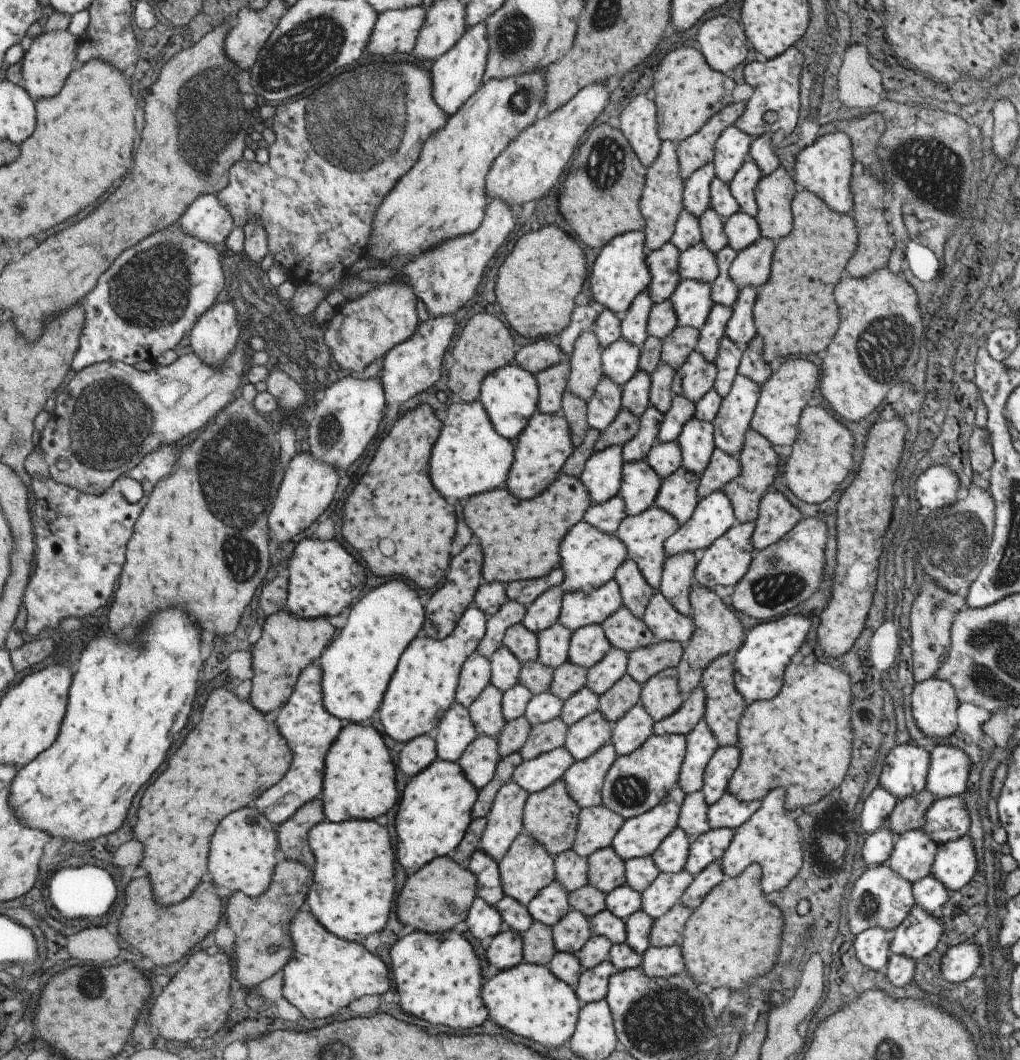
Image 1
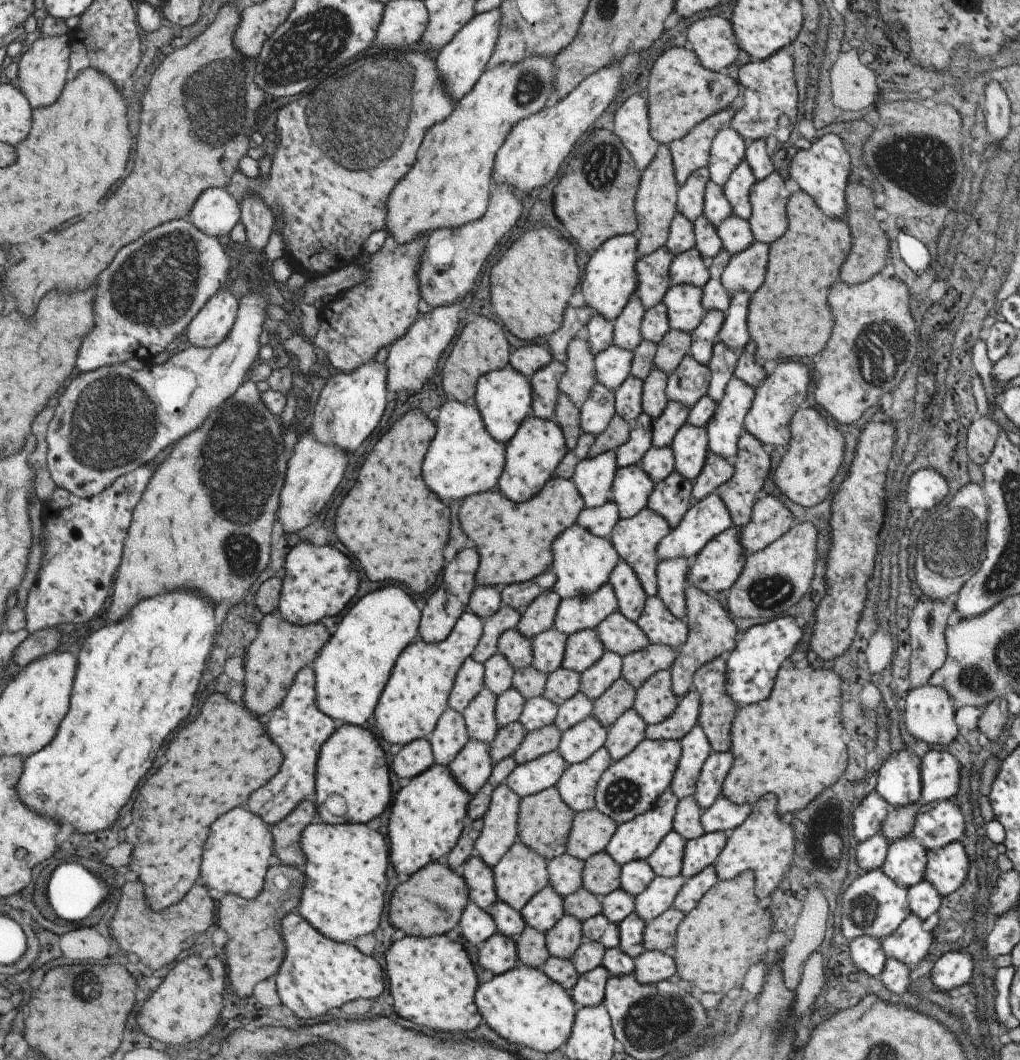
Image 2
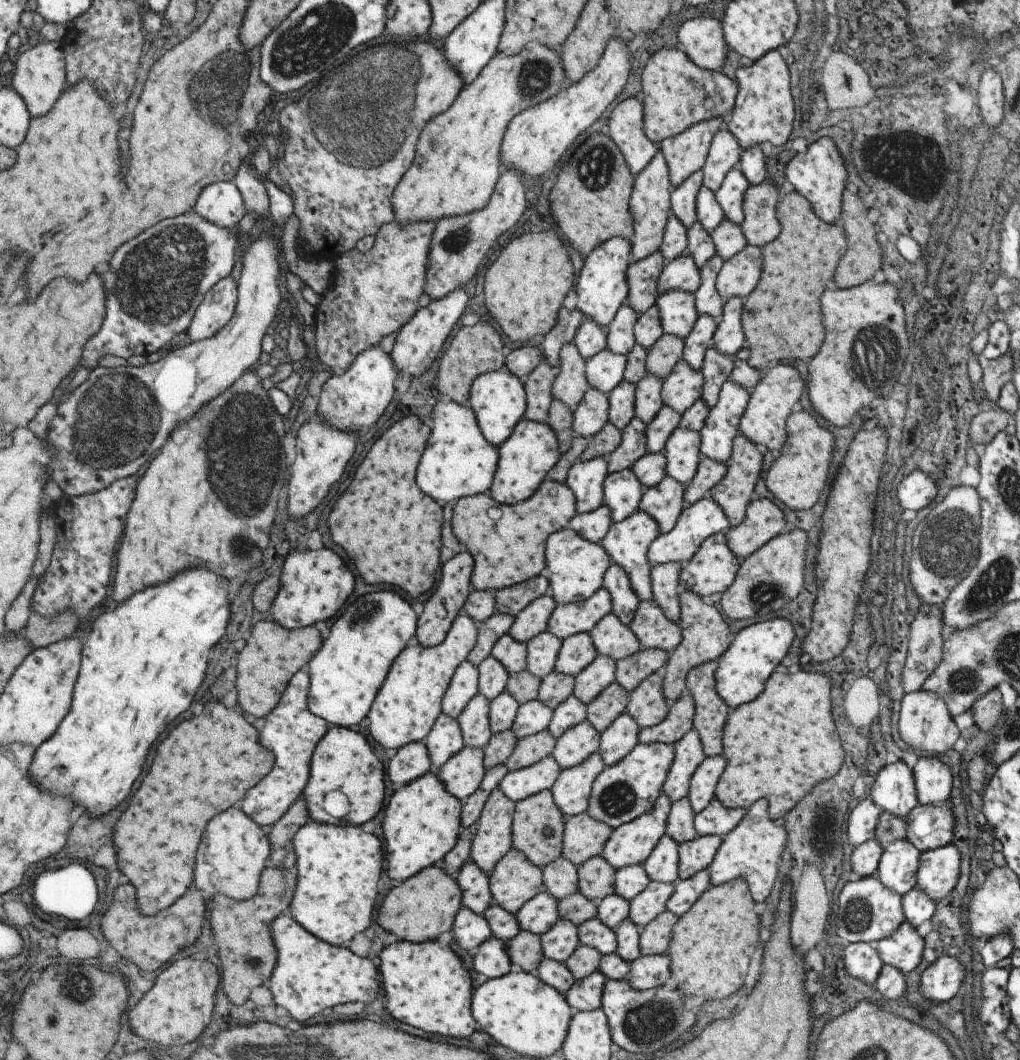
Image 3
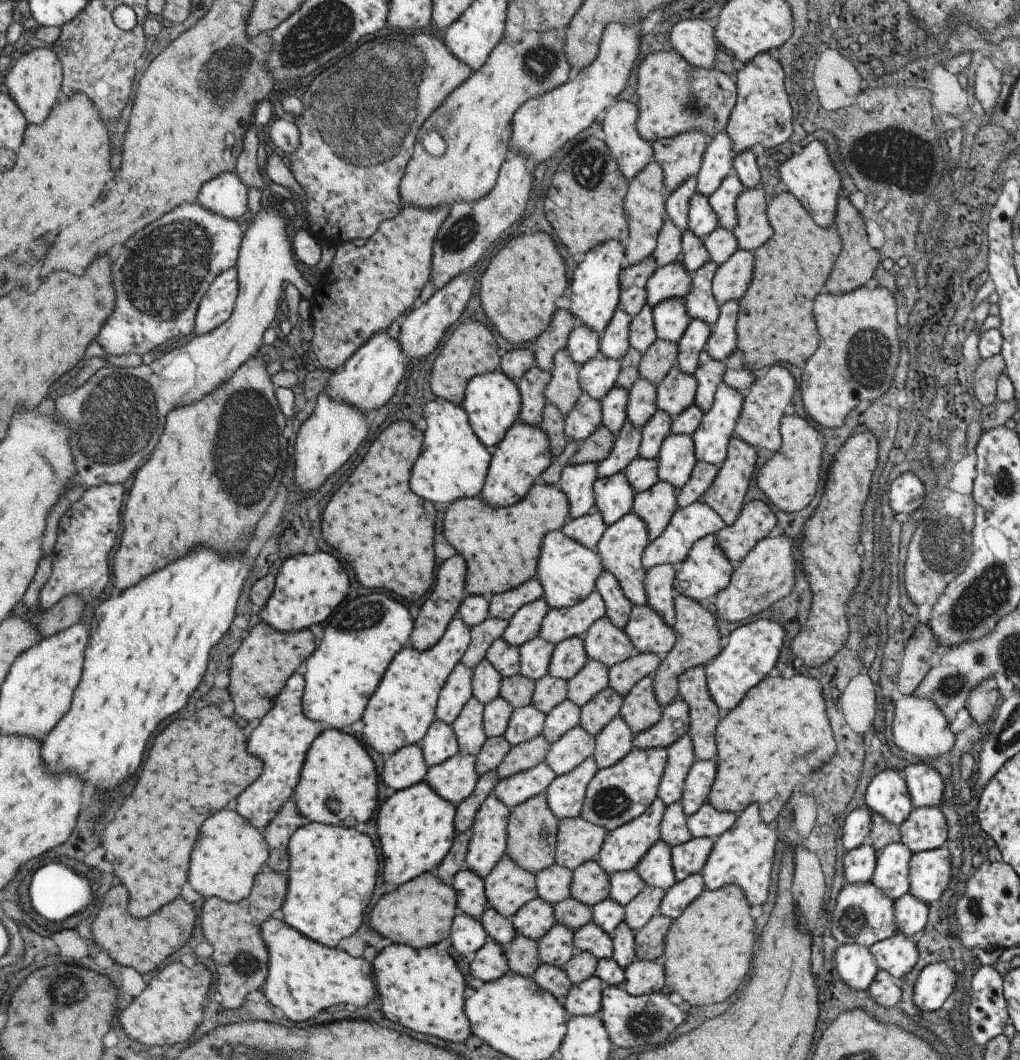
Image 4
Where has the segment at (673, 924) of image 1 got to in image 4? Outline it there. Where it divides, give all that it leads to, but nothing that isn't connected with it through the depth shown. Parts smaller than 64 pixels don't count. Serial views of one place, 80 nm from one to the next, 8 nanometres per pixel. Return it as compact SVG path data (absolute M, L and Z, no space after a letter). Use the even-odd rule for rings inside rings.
M655 914L634 933L634 953L639 960L660 960L664 952L664 936L672 919Z

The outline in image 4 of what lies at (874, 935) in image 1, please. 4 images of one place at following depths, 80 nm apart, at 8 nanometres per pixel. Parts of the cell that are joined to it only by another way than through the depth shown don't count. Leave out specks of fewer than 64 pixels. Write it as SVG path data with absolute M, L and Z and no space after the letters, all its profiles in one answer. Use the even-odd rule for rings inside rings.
M863 945L838 946L833 954L833 959L835 960L833 972L840 976L841 982L855 990L866 990L878 971L873 955L869 952L868 947Z

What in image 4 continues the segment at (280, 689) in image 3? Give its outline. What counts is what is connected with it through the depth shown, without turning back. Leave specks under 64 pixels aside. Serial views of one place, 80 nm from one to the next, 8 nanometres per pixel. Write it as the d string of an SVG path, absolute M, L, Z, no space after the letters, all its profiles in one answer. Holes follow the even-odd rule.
M269 623L255 624L249 634L244 635L241 650L231 656L228 688L237 704L237 714L247 720L267 716L291 675L302 671L301 664L315 652L315 648L315 634L310 629L286 633Z

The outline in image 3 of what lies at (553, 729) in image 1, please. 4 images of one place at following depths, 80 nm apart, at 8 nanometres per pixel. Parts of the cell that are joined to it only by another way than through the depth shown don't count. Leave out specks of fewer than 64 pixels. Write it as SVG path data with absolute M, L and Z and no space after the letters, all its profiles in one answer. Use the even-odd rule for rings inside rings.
M547 729L520 738L504 762L506 769L519 770L541 760L553 750L555 741Z

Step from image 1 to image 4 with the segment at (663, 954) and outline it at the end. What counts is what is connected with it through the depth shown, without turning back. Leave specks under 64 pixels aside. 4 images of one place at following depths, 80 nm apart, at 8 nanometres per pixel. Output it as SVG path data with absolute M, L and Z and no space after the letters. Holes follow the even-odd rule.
M635 958L624 969L624 989L633 996L660 991L664 986L662 960L639 960Z

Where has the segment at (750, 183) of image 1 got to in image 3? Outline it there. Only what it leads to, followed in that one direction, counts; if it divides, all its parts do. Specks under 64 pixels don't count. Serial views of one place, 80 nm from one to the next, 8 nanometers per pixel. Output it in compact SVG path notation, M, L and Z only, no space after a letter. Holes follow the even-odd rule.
M738 166L732 167L725 175L721 186L714 191L715 200L723 210L724 218L740 225L744 219L742 200L745 189L749 186L746 176Z

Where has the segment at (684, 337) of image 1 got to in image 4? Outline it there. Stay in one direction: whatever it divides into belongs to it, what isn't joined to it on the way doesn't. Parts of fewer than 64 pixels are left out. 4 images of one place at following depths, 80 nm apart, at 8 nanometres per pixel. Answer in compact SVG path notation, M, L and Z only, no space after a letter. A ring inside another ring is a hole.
M655 339L641 355L638 376L656 385L676 364L677 345L668 340Z

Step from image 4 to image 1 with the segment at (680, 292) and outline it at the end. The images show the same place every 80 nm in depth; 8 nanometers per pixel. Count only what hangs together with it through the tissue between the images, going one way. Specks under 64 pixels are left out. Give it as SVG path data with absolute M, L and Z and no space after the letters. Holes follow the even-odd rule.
M701 240L680 252L678 275L681 279L693 279L711 283L718 275L715 255L702 244Z

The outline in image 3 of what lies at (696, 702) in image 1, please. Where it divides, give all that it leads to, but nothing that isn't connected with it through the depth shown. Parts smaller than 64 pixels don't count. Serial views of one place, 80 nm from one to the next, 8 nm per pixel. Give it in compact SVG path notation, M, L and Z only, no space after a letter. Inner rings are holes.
M683 692L674 702L670 703L665 718L655 726L645 727L638 730L637 740L639 743L669 743L677 742L689 729L692 728L694 717L694 700L689 692Z

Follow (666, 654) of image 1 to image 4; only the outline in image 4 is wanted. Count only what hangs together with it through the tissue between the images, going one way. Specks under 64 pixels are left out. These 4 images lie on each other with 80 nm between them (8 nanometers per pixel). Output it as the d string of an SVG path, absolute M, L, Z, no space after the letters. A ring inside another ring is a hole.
M635 652L629 658L608 668L609 688L624 697L632 686L659 666L661 657L653 653Z

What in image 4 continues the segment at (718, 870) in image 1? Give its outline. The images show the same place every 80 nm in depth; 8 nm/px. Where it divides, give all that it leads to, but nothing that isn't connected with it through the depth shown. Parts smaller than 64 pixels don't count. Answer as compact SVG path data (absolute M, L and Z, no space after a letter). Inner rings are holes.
M695 873L680 881L675 881L673 886L665 890L665 894L657 907L657 914L677 918L690 902L697 898L704 889L702 876Z

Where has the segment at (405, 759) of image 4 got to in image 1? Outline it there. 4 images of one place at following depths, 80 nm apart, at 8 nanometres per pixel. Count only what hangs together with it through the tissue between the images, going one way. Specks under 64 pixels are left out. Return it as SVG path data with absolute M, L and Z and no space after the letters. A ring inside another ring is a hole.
M421 735L408 740L401 748L395 756L395 768L405 776L413 777L436 758L436 744L433 735Z

